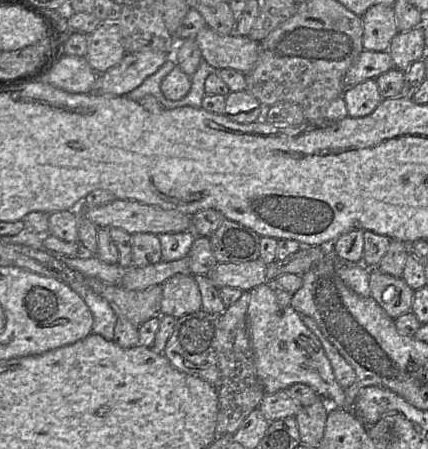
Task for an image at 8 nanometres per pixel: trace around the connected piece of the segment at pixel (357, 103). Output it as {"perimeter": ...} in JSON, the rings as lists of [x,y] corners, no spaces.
{"perimeter":[[[367,79],[351,88],[345,88],[342,95],[350,117],[364,117],[371,114],[384,100],[375,79]]]}

